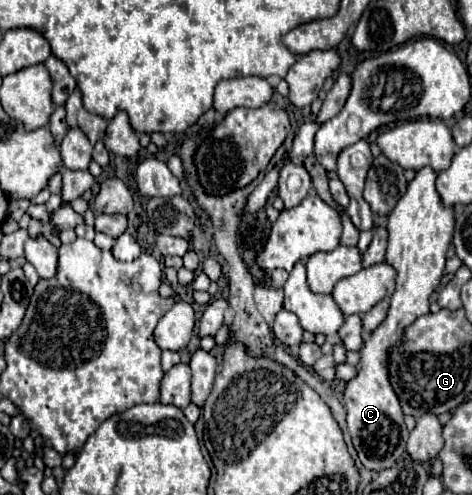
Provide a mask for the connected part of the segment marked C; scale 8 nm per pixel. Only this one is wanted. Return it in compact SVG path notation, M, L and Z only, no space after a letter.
M424 167L416 171L416 177L408 183L406 193L400 197L392 213L388 215L388 253L386 253L386 263L390 263L396 271L396 291L390 297L390 309L388 317L384 323L370 335L370 339L364 343L364 349L360 351L360 365L358 365L358 377L346 383L344 391L344 407L348 411L348 431L354 443L354 449L362 461L362 465L370 471L382 471L388 469L396 463L396 459L402 457L406 451L406 441L408 441L408 429L404 425L404 413L398 403L398 397L394 395L390 381L388 381L388 349L390 345L396 345L402 341L402 333L408 325L414 323L416 317L426 315L430 309L430 295L434 289L440 285L442 271L446 265L446 251L452 241L452 231L454 231L454 207L446 207L436 191L436 171L432 167Z

